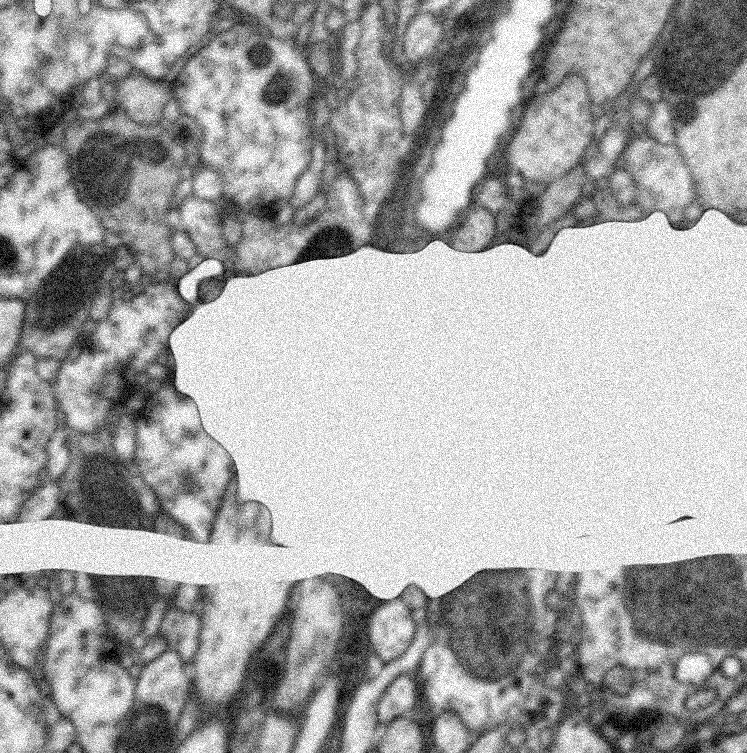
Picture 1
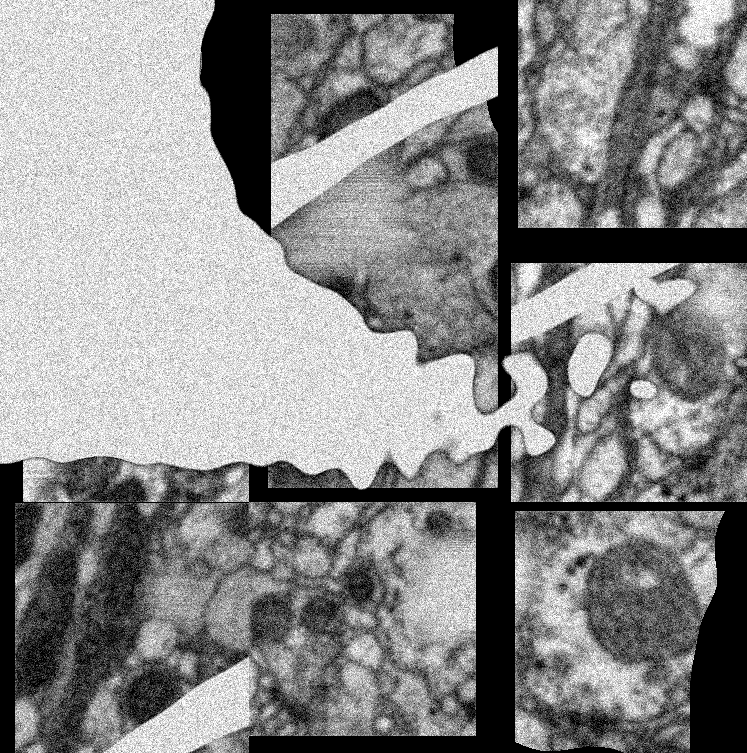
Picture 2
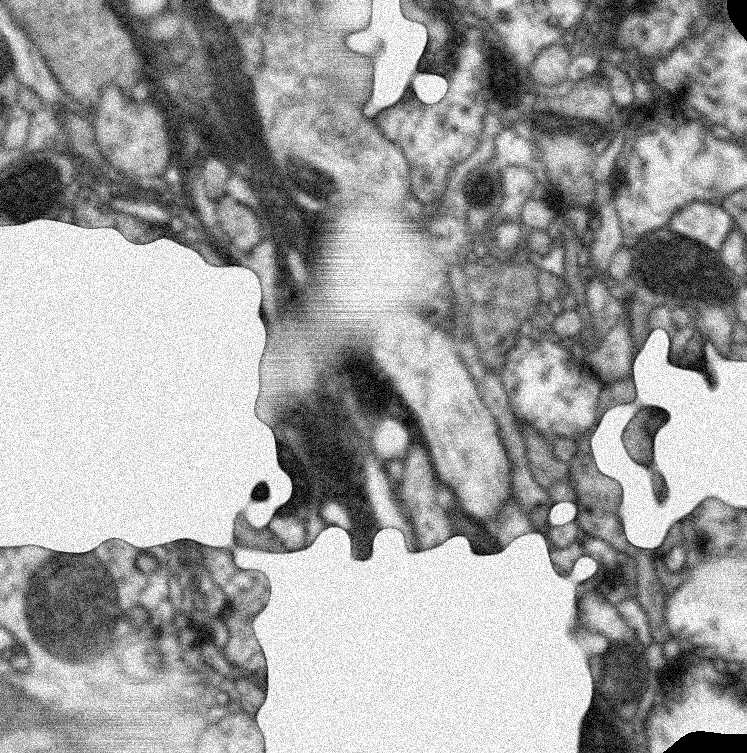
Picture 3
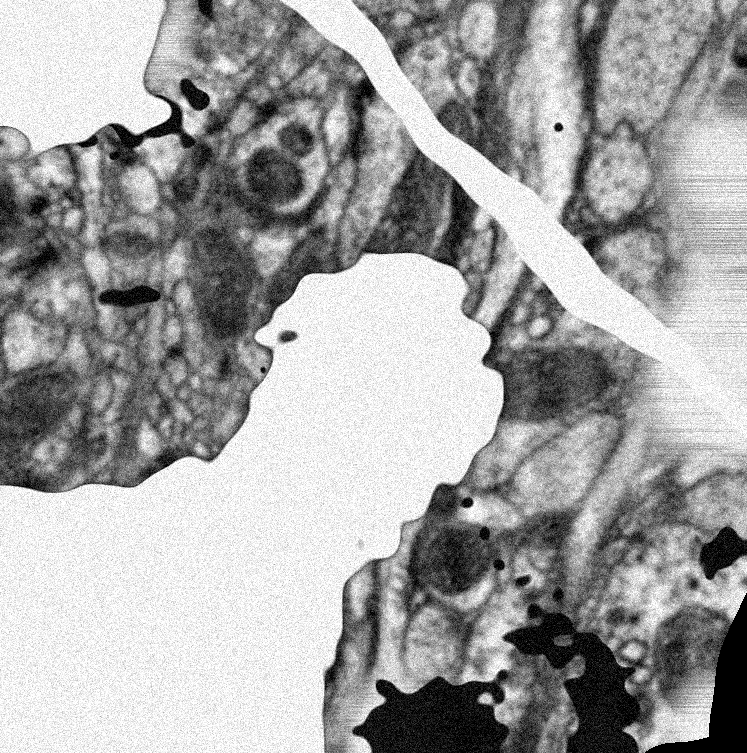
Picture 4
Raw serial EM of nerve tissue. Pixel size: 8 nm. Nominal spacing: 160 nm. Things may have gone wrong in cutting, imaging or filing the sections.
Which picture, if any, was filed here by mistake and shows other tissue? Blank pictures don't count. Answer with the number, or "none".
none

